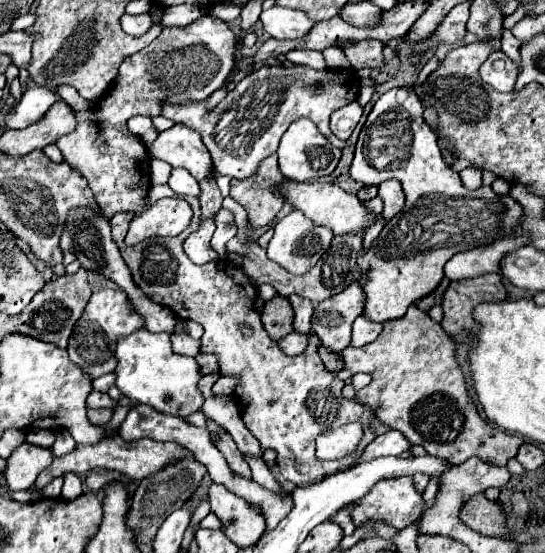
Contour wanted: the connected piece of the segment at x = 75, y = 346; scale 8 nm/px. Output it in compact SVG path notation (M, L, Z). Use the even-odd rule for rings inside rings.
M121 290L93 292L83 310L83 316L77 320L73 334L69 338L69 348L67 348L69 358L75 364L79 364L85 374L89 374L91 378L99 378L101 374L111 372L111 368L117 366L117 360L113 354L117 336L127 336L139 328L143 328L143 318L139 318L139 314L135 314L125 292L121 292Z

